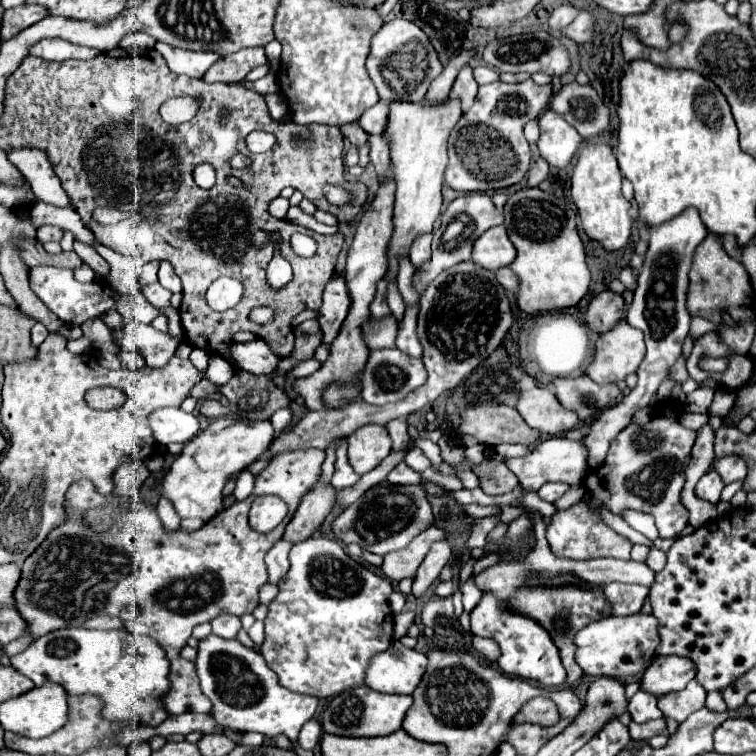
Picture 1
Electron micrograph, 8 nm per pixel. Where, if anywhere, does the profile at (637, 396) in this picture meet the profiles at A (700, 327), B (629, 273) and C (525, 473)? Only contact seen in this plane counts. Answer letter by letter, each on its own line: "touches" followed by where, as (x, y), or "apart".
A: touches (690, 324)
B: touches (637, 279)
C: touches (586, 454)

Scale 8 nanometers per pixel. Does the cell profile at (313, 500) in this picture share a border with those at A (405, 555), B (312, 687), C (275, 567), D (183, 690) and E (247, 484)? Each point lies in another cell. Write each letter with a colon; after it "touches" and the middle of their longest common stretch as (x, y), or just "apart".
A: apart
B: touches (302, 540)
C: touches (287, 539)
D: touches (297, 505)
E: apart

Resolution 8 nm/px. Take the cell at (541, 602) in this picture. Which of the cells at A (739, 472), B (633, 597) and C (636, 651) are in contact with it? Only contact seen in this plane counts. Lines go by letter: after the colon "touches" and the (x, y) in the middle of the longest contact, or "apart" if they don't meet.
A: apart
B: touches (606, 600)
C: touches (573, 639)

